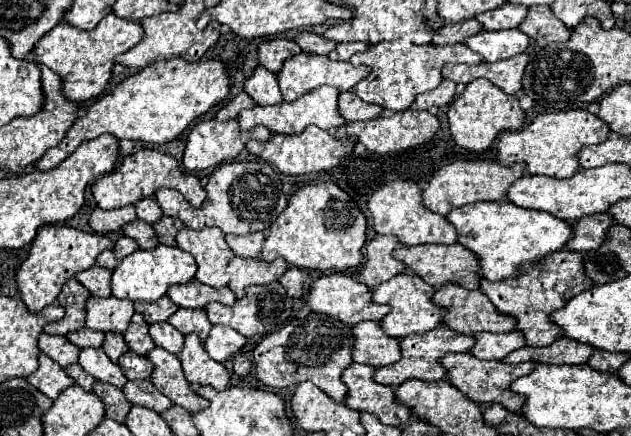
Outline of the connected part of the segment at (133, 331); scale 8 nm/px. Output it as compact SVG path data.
M134 313L130 319L130 327L124 333L124 341L130 347L130 351L138 353L138 355L146 355L148 351L154 349L154 343L148 335L148 325L142 319L140 313Z

